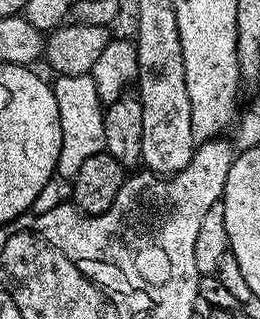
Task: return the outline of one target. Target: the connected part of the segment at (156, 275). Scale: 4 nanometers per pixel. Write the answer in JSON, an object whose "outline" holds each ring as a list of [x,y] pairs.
{"outline":[[[205,140],[193,151],[191,164],[183,168],[178,174],[162,176],[152,172],[130,173],[125,179],[123,188],[119,188],[119,196],[102,214],[85,214],[72,201],[65,200],[61,205],[52,208],[42,214],[22,214],[21,219],[25,226],[36,227],[45,238],[52,239],[61,249],[77,262],[84,270],[97,270],[93,276],[99,276],[107,280],[107,272],[111,270],[125,270],[125,289],[127,288],[127,274],[129,274],[129,286],[185,286],[185,294],[199,294],[199,275],[195,268],[195,235],[203,224],[203,216],[211,212],[213,206],[220,203],[225,193],[225,181],[227,172],[231,168],[235,157],[225,140]]]}

